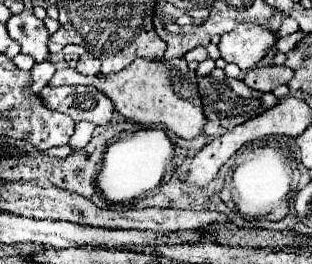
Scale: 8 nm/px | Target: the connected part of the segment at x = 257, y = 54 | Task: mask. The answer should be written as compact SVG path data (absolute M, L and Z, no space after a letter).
M241 23L233 31L221 35L219 51L221 51L221 57L227 63L235 63L239 69L249 71L273 49L273 45L275 45L275 37L273 37L273 33L267 27L257 27L257 25L251 25L251 23Z

